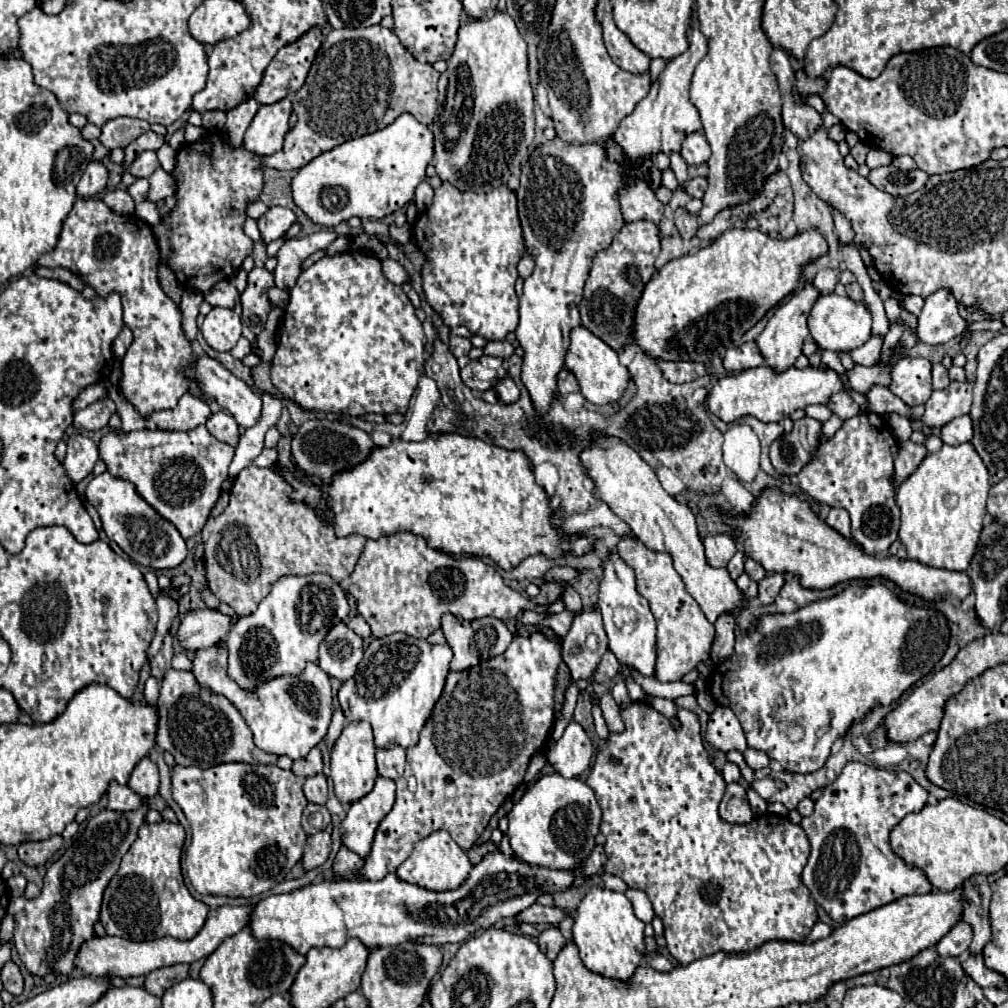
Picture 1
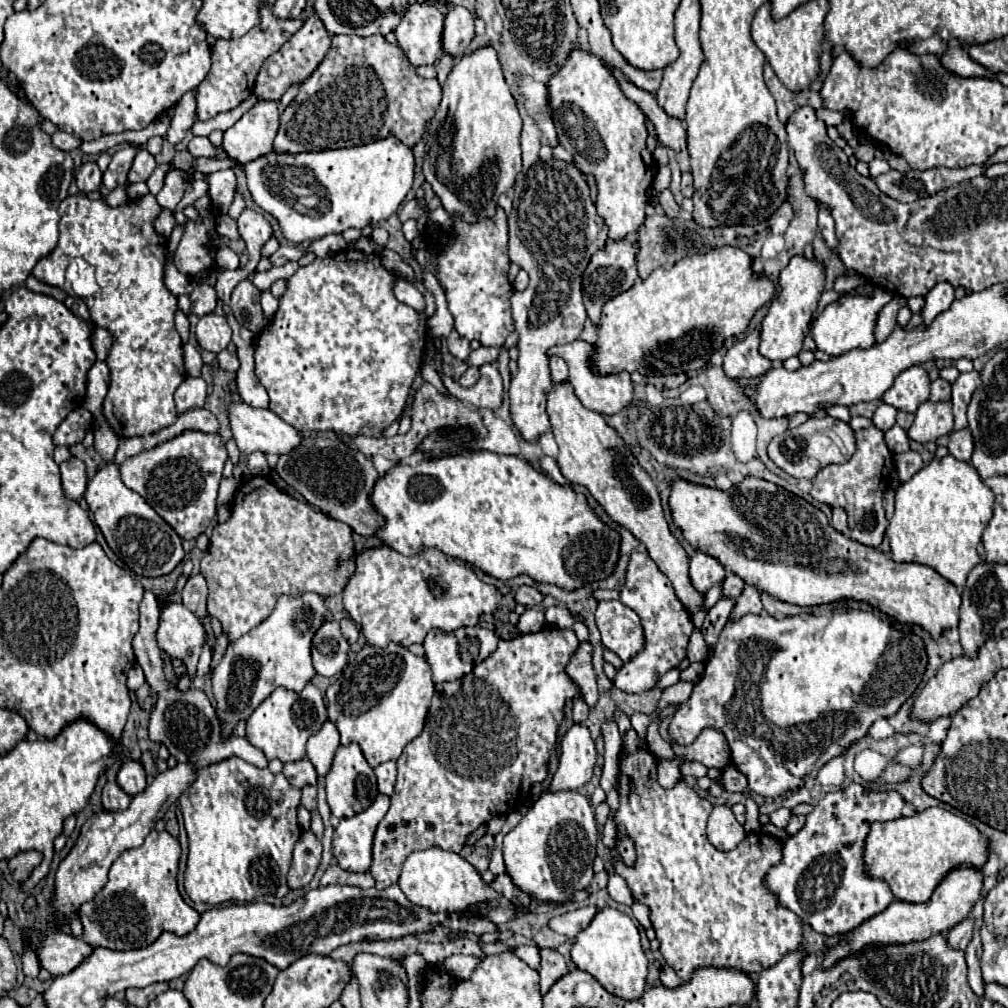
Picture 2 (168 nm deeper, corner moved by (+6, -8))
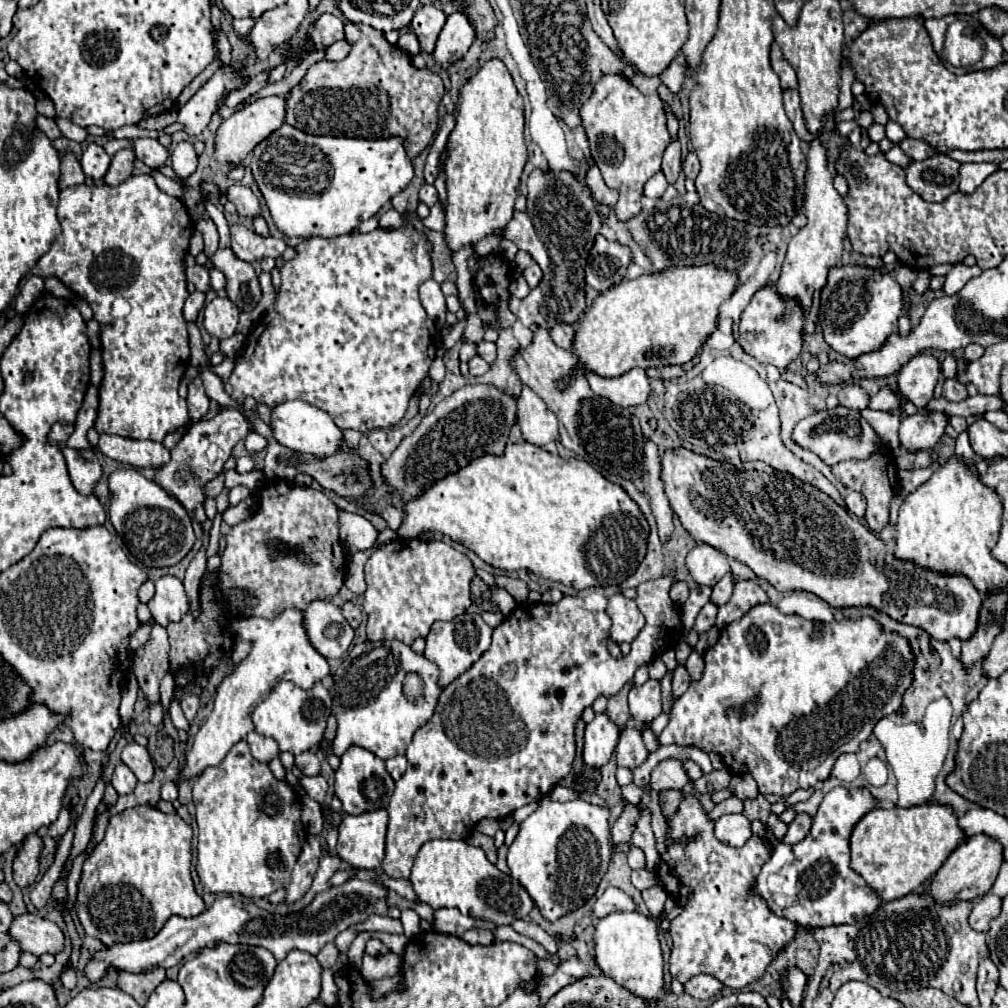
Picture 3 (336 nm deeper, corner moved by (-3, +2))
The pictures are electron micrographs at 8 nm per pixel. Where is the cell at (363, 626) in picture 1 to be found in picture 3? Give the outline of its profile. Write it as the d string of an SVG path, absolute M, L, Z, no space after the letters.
M346 602L346 604L342 606L342 614L344 614L344 618L350 622L352 628L358 628L358 624L360 624L360 620L362 620L362 612L360 612L360 608L358 608L356 604Z

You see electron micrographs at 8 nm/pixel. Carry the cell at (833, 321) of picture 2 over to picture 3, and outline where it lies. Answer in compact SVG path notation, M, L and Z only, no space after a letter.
M838 264L838 266L830 268L826 286L822 288L818 320L820 320L826 344L832 350L836 350L838 354L842 354L844 358L852 360L862 354L880 350L886 344L888 336L898 334L898 320L902 316L906 316L906 312L908 310L906 310L906 302L902 298L902 286L894 280L892 274L888 274L888 272L882 274L882 272L878 272L878 268L860 266L860 264Z

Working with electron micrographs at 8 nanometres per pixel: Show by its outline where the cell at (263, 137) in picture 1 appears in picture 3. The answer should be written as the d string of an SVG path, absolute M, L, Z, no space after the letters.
M270 96L270 98L260 98L256 102L246 104L242 110L222 120L220 128L214 134L214 158L218 162L240 164L240 160L244 160L244 156L248 156L256 144L260 144L266 136L278 130L278 126L282 126L284 110L286 110L286 100L280 96Z

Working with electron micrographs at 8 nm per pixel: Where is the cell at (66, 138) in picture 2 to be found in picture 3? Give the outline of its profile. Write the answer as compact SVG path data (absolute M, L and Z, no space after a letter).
M36 114L36 130L44 132L50 140L56 140L56 138L60 138L60 136L62 136L62 134L60 134L60 130L58 130L58 126L56 126L56 122L54 122L52 118L42 116L42 114Z

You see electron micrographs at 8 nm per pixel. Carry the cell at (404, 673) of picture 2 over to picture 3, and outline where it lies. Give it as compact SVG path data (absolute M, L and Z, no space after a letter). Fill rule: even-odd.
M402 642L354 644L332 676L332 712L338 718L336 736L332 740L334 754L340 758L350 746L362 746L382 760L406 754L414 732L424 726L434 714L440 696L438 674L440 670L438 666L434 666L434 662L412 652L412 648ZM408 672L418 672L424 678L422 704L412 704L402 694L404 674Z

